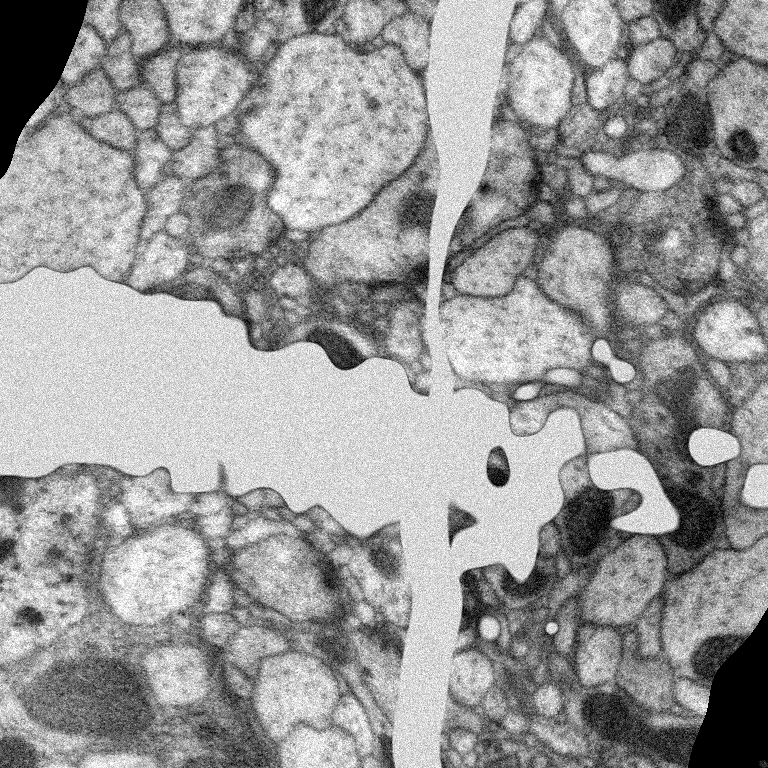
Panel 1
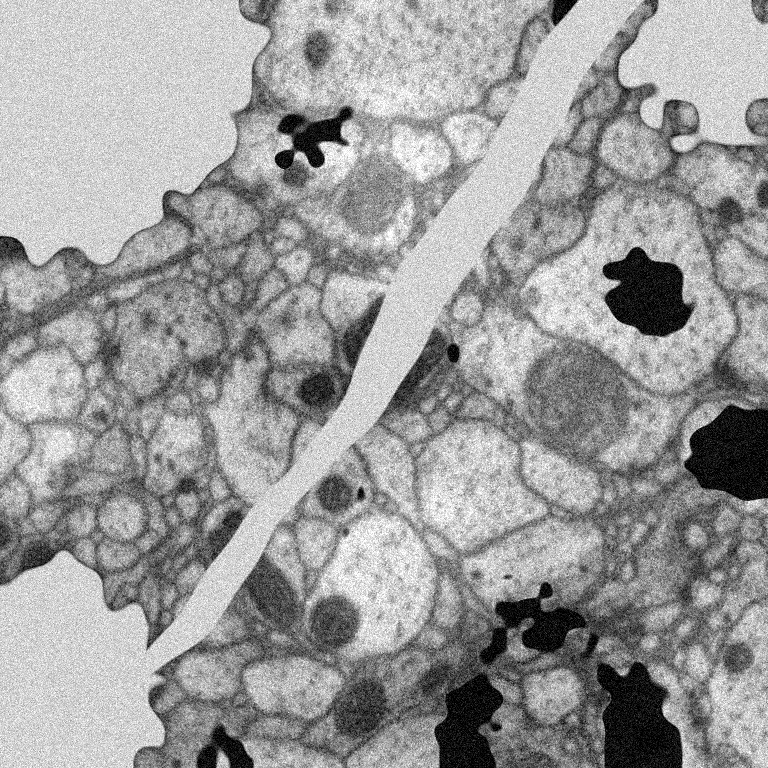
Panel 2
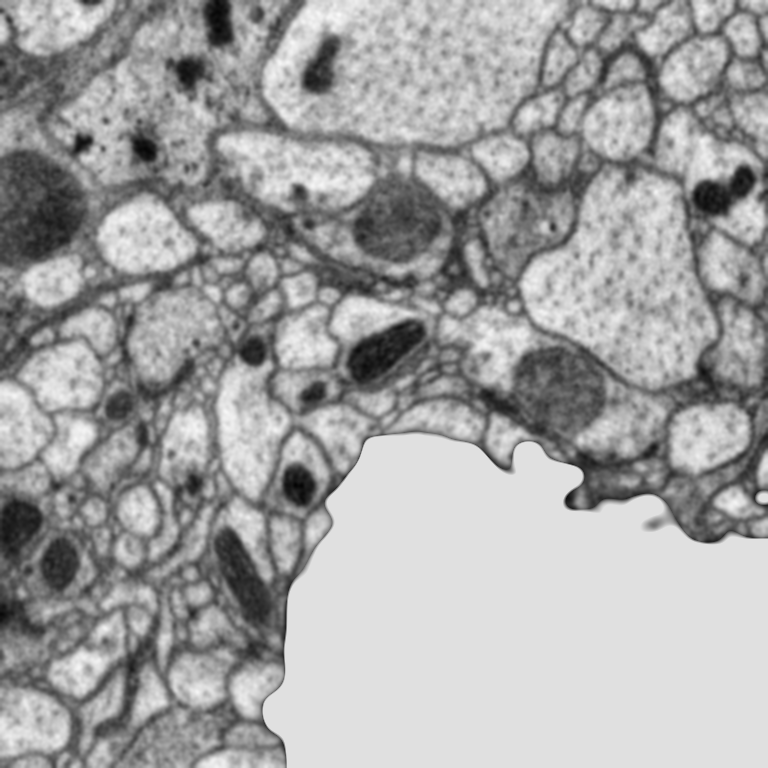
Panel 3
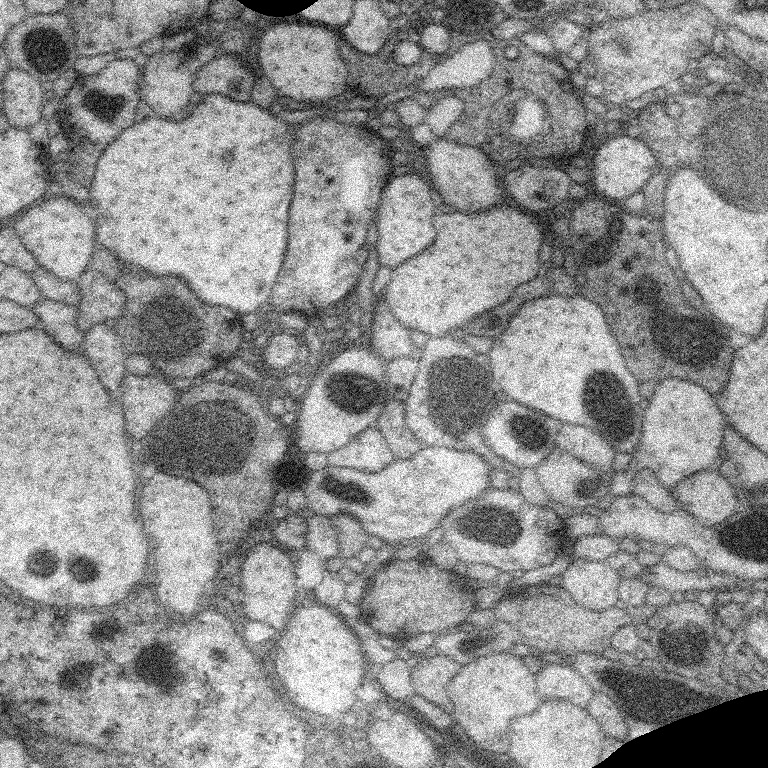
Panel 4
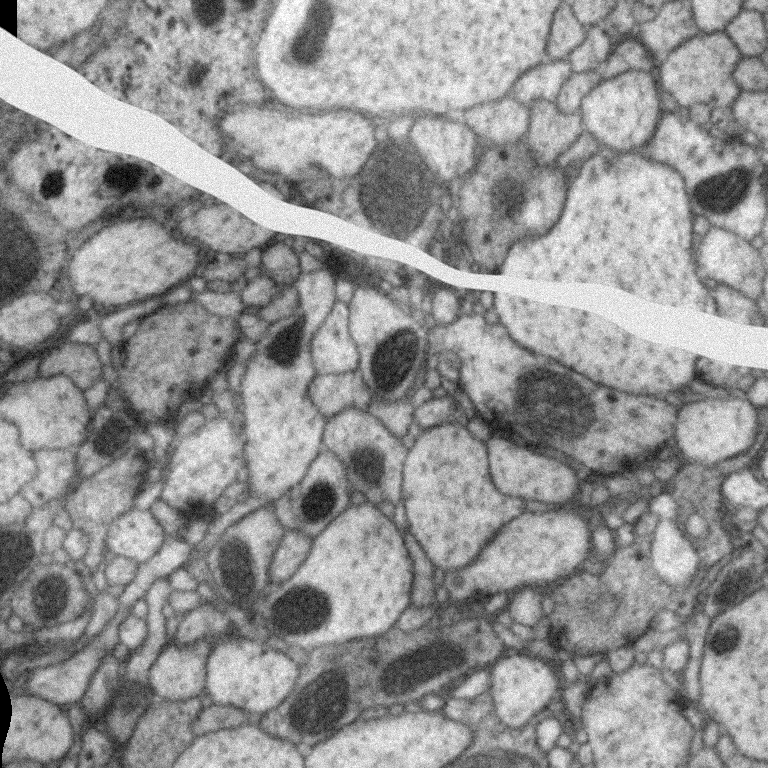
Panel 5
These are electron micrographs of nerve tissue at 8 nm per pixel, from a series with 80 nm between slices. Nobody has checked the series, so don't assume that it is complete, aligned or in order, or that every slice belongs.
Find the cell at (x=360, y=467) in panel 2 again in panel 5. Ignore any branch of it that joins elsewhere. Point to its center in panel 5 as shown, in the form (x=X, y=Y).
(x=324, y=493)

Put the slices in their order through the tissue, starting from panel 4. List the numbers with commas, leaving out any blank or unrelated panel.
4, 1, 5, 3, 2

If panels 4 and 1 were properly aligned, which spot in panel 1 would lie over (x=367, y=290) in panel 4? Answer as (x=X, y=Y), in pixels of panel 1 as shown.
(x=412, y=291)

